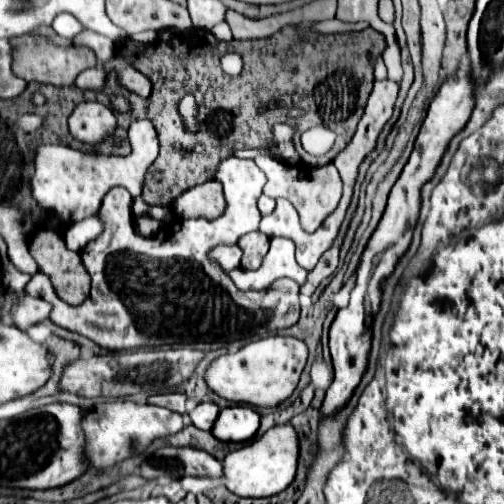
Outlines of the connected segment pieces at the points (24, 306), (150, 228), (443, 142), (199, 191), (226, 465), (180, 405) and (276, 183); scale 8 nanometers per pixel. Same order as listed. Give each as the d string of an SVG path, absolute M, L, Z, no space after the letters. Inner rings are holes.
M25 296L17 306L13 306L11 312L11 320L17 328L27 330L33 324L39 324L43 320L49 318L53 304L41 300L41 298L33 298L33 296Z
M145 215L135 218L134 226L135 229L145 237L155 236L161 228L162 223L150 216Z
M469 74L465 78L451 76L437 92L437 96L431 100L427 116L421 124L421 132L415 140L415 150L411 152L409 162L405 164L399 180L395 182L389 202L385 208L385 214L371 236L363 256L361 264L357 270L357 286L351 292L349 306L339 310L335 322L331 324L329 332L329 348L331 348L331 358L333 358L333 368L335 368L335 380L331 388L325 394L321 414L323 416L333 416L335 412L343 410L345 404L351 400L355 388L359 386L365 370L367 370L367 360L371 352L371 340L373 340L373 320L381 308L381 296L383 296L383 280L387 280L401 256L407 252L411 238L413 238L413 228L419 220L419 210L421 210L421 188L425 182L429 182L451 142L451 138L461 132L461 128L469 122L473 110L473 84L469 80Z
M209 180L201 186L185 190L177 200L171 202L171 208L179 218L205 218L215 220L225 212L225 196L219 180Z
M291 424L273 426L261 438L251 444L229 452L223 460L223 482L225 486L243 498L267 498L283 492L295 478L299 460L299 438Z
M173 392L173 394L157 394L157 396L149 396L149 398L147 398L149 404L169 408L169 410L173 410L173 412L179 412L183 418L187 418L185 400L187 400L187 398L185 398L183 394L179 394L179 392Z
M259 154L255 158L255 164L265 172L267 184L265 184L265 194L273 198L287 198L293 202L293 206L299 212L300 221L305 231L313 233L323 224L323 220L337 208L341 200L341 178L339 172L333 164L325 164L321 168L309 168L309 166L289 166L273 156Z

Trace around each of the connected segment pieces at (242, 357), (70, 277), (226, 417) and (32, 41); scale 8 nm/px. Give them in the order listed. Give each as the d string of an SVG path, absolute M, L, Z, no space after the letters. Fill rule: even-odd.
M273 334L249 342L235 354L225 354L213 360L213 364L205 372L205 380L215 394L231 402L251 404L259 408L275 408L295 392L299 376L307 364L307 356L309 350L303 340Z
M39 230L31 244L29 244L29 252L31 256L35 258L35 262L39 264L39 270L43 274L47 274L53 282L53 288L59 292L59 298L65 300L67 304L81 304L87 296L89 296L89 286L91 286L91 278L89 274L85 272L83 264L81 264L81 258L77 252L71 252L67 246L65 246L65 240L57 234L57 232L51 232L51 230Z
M229 406L219 412L211 434L223 442L245 442L255 436L257 428L259 414L251 406Z
M21 36L13 38L13 72L27 82L35 80L41 84L55 84L55 86L71 86L79 72L95 66L95 60L77 60L77 46L55 46L45 36Z

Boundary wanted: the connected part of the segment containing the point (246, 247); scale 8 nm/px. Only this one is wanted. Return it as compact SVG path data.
M249 232L237 242L237 246L243 250L241 268L257 270L263 262L265 252L269 250L269 238L263 232Z

